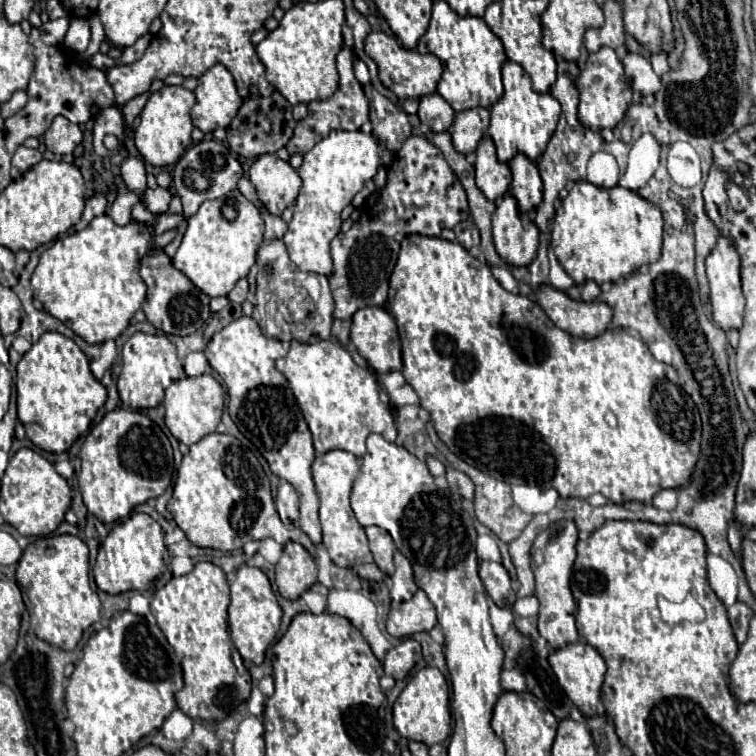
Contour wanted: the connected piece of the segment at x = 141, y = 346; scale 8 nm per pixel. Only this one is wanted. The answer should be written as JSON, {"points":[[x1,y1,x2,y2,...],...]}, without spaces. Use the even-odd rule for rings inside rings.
{"points":[[135,333,125,345,123,345,123,365,121,369,121,375,119,375,119,379,117,379,117,389,119,389,119,397,121,399,122,405,125,405,125,407,131,407,131,409,137,409,137,411,141,411,141,409,149,409,149,407,157,407,161,401,164,399,165,389,173,383,173,381,177,381,178,379,181,379,181,377,185,377,185,373,183,373,183,367,181,367,181,361,179,361,179,357,177,357,177,345,175,345,175,337,181,337,181,336,175,336,175,335,167,335,167,334,154,334,154,335,147,335,147,333]]}

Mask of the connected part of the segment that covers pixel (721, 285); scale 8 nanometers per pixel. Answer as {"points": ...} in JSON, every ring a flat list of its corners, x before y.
{"points":[[719,237,717,247,705,261,707,265,707,279,711,287,711,307,713,307,713,323,721,331,731,331,731,329,741,329,743,325,743,311,745,311,745,297,741,293,741,281,739,281,739,255,733,247,733,243,725,237]]}

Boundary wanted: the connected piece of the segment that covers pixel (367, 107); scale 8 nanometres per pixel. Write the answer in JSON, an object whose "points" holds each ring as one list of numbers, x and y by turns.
{"points":[[343,47,337,55,337,71,339,71,339,87,337,91,325,99,325,101,311,101,307,105,309,115,305,119,301,119,295,127,293,137,287,143,287,151,289,155,299,155,299,153,307,153,309,149,313,149,315,143,319,143,323,137,329,135,329,131,333,129,347,129,347,131,357,131,361,129,363,123,369,121,369,111,371,111,371,99,367,97,367,93,363,91,361,83,357,79,353,79,353,51,349,47]]}

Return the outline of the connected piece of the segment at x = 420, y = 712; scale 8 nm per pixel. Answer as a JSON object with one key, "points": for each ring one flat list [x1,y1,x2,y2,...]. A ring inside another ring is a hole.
{"points":[[423,667,417,671,407,687,401,691,393,705,393,723,401,737,409,741,421,741,425,745,443,743,451,733,451,711,449,711,449,687,443,673,437,667]]}

